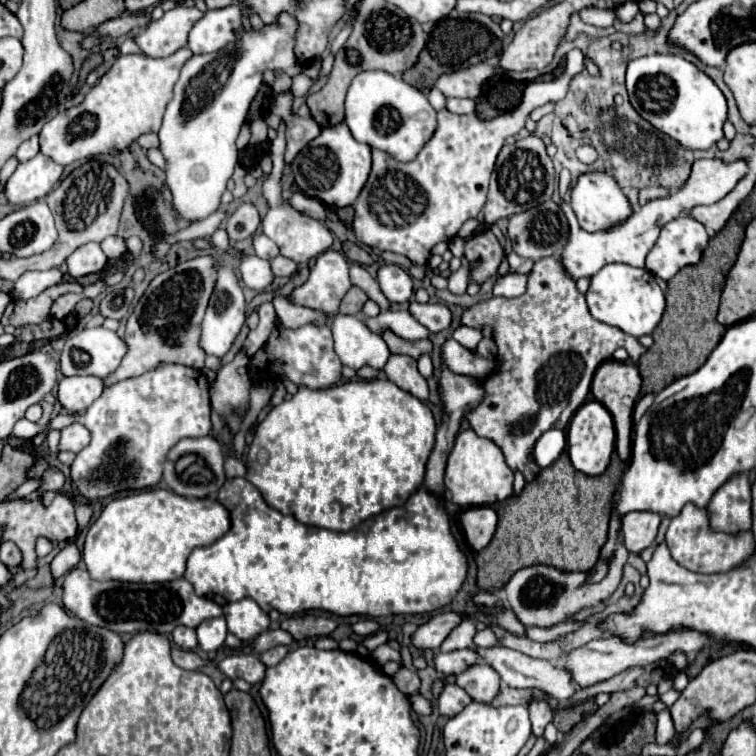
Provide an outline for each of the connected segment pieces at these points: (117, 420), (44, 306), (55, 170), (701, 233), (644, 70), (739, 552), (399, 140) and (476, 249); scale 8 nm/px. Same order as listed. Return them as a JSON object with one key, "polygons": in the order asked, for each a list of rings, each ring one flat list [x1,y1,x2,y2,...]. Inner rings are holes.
{"polygons":[[[161,362,141,376,107,386,85,412,59,414,47,428,61,430,73,422,87,426,91,432,91,444,71,464,71,482,79,496,97,500,123,490,151,488,161,480,163,462,171,446,185,436,199,438,211,434,209,382,195,368]],[[61,282,57,286,51,286,47,288,45,292,41,292,37,298,31,298,31,300,11,300,3,318,1,318,1,324,7,326,7,324,13,324,15,328,21,328,21,326,27,326,27,324,39,324,43,320,49,320,51,314,51,304,67,294,67,292,83,292,83,286,77,284,77,282]],[[37,154,27,162,21,162,13,176,5,184,7,200,15,206,27,206,45,198,59,182,63,166,55,164,49,156]],[[683,214,661,228,659,240,647,256,645,268,655,276,669,280,683,266,697,264,709,242,705,226,691,214]],[[651,54,627,66,627,90,633,108,657,130,687,150,707,150,723,138,727,100,719,86,693,62,679,54]],[[687,504,679,516,671,518,665,544,673,556,675,562,679,562,683,568,699,574,713,574,713,572,725,572,739,564,743,564,755,550,755,540,751,532,743,532,741,536,727,536,721,532,709,530,707,510,699,510,693,504]],[[361,72,353,78,345,100,345,122,355,140,379,148,399,162,411,162,437,130,437,112,427,96,399,76,387,72]],[[487,228,483,232,473,234,465,242,465,256,469,262,477,264,469,270,469,280,475,284,483,284,489,276,493,276,501,264,503,250,495,238,495,234]]]}

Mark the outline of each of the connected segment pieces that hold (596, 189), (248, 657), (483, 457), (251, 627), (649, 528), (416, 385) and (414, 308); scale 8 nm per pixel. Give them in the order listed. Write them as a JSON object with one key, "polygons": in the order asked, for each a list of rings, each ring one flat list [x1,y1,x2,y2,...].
{"polygons":[[[593,172,577,180,571,192,571,208,579,226,587,232,611,228,631,216,631,204,607,174]],[[233,654,217,662,219,670,223,670,231,680,243,678,249,684,257,684,263,680,265,666,255,654]],[[463,430,455,438,455,446,447,460,445,488,453,504,461,508,491,506,503,502,513,494,513,472,505,464,503,452,487,438,477,436,473,430]],[[251,598,223,606,223,614,229,632,239,640,251,640,269,628,269,616]],[[629,512,623,518,623,542,627,552,641,554,645,548,653,546,661,516,653,512]],[[393,354,385,364,385,374,391,382,401,386,403,390,411,392,419,400,429,398,429,386,427,380,417,370,417,360,411,360,411,356,399,356]],[[411,302,409,312,423,324,427,326,431,332,441,332,447,330,451,326,451,310,445,304,419,304,419,302]]]}

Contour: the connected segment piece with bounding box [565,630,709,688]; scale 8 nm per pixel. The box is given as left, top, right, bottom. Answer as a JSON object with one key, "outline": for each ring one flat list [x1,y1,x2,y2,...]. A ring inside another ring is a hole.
{"outline":[[683,630,683,632,669,632,667,636,643,636,643,640,639,640,639,644,619,644,619,640,593,640,577,650,573,650,569,654,569,660,565,664,567,670,573,672,573,680,577,682,579,688,587,688,591,684,603,682,613,678,615,674,633,668,633,666,649,666,657,660,663,660,665,656,669,656,675,650,683,650,687,654,701,650,707,644,709,636,703,636,699,632,691,632,691,630]]}

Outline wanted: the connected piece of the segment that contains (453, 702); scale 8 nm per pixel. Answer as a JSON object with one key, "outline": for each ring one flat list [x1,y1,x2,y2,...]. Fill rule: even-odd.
{"outline":[[449,684,449,686,445,686,445,690,441,692,441,696,437,698,437,708,439,708,439,714,443,714,443,716,455,716,455,714,459,714,467,704,471,704,473,700,471,700,471,696,463,690,463,688,459,688,459,686,455,686,455,684]]}

